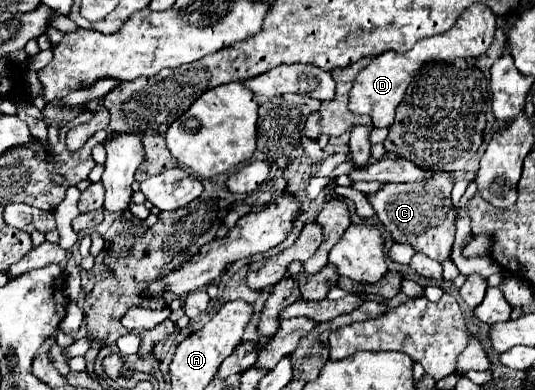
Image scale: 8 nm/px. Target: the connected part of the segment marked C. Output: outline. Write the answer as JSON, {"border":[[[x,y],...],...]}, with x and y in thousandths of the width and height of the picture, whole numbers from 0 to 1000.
{"border":[[[819,438],[811,459],[800,464],[781,464],[781,469],[729,469],[707,495],[688,500],[688,515],[703,536],[703,551],[718,587],[729,592],[736,618],[755,623],[763,618],[778,649],[796,654],[796,618],[804,638],[804,664],[815,664],[822,674],[837,669],[845,654],[845,623],[849,623],[849,562],[852,541],[841,515],[841,490],[845,490],[845,459],[837,444]]]}

